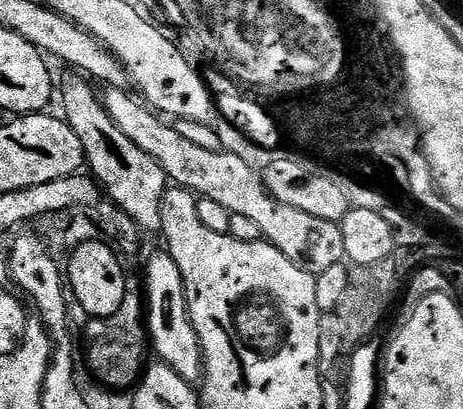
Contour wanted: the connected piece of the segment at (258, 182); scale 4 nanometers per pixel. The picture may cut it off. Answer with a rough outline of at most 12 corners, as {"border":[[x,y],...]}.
{"border":[[129,89],[102,106],[173,185],[248,216],[305,270],[346,258],[339,223],[267,192],[240,156],[197,146]]}

